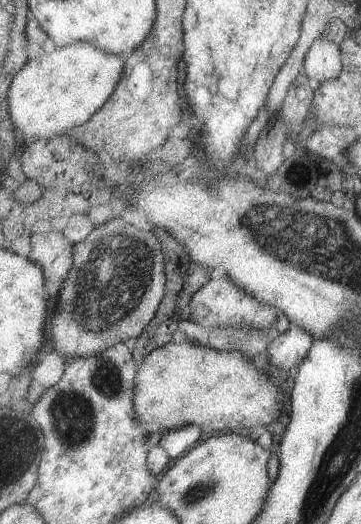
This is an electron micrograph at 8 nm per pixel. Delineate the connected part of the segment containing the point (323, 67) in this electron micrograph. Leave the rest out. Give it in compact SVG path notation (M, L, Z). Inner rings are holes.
M322 37L314 42L305 59L305 71L316 84L338 77L343 70L341 46Z

